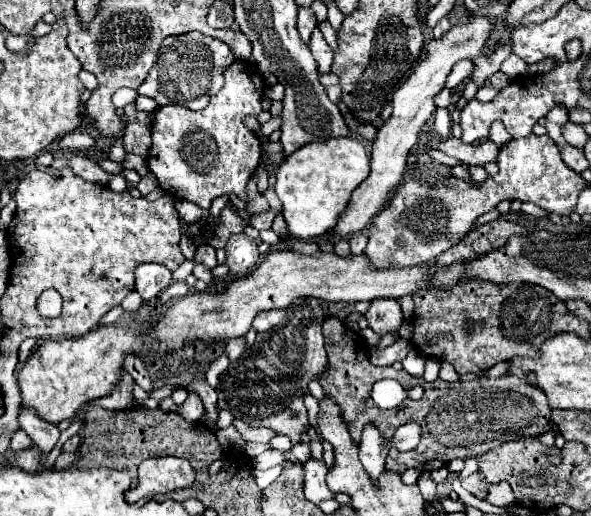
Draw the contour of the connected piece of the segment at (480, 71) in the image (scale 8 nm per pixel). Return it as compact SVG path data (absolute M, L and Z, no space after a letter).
M512 41L507 46L498 46L493 54L473 59L474 71L471 80L481 88L486 79L500 69L501 64L511 55Z

